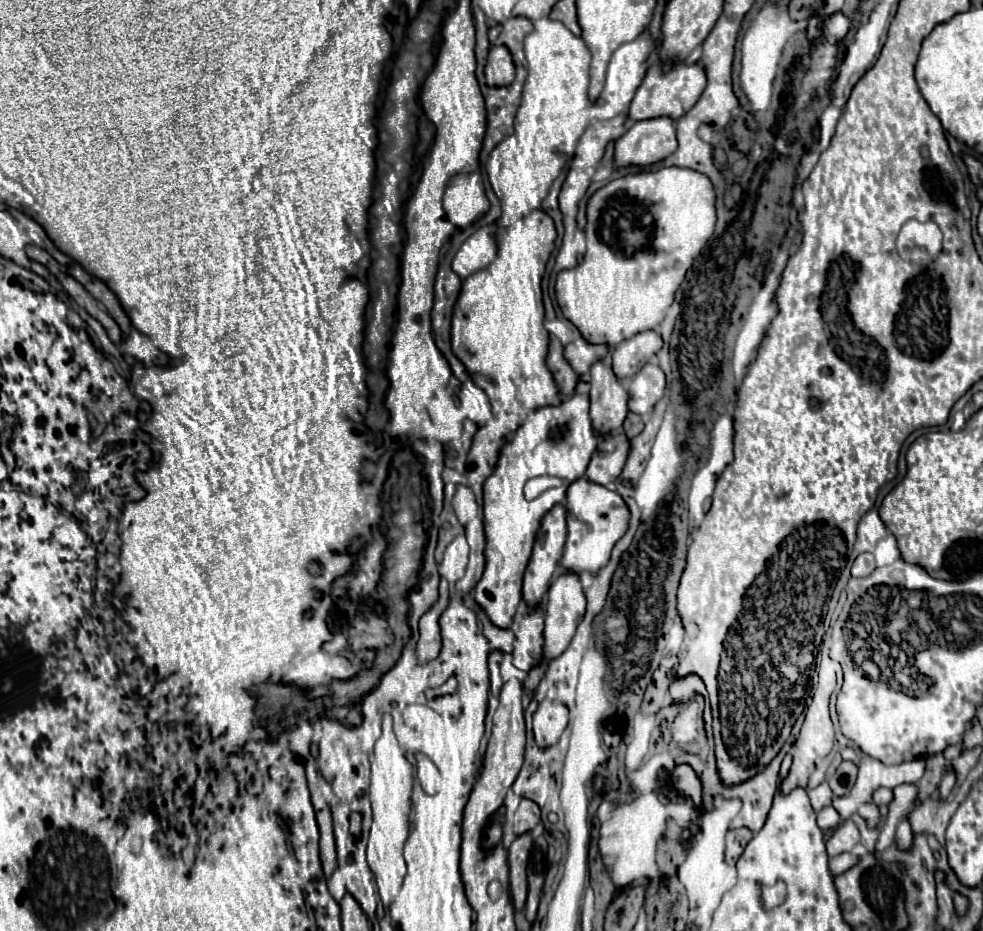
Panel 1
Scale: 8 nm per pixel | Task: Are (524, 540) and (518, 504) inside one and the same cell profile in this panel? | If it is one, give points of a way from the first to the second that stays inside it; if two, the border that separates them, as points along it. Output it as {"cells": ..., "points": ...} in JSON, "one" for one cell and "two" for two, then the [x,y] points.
{"cells":"one","points":[[517,522]]}

